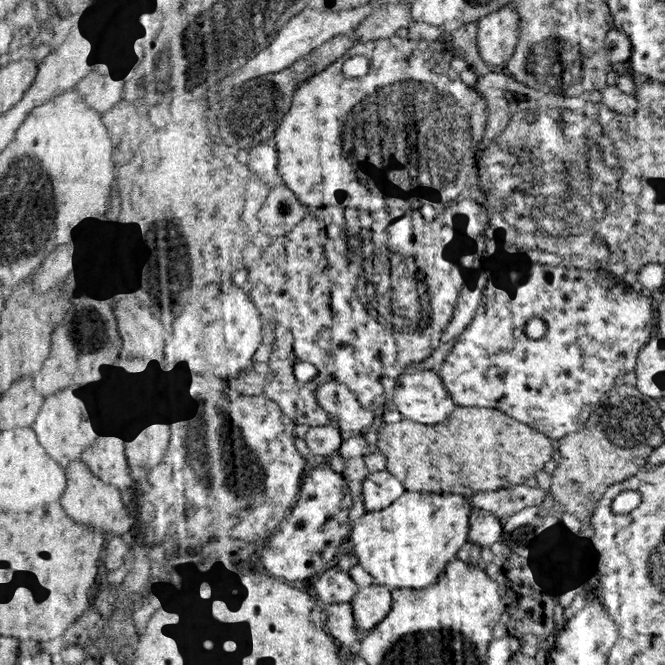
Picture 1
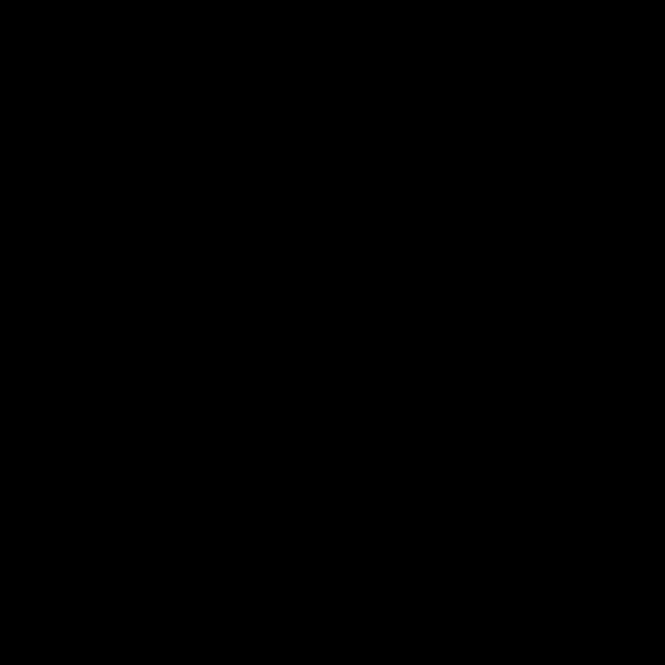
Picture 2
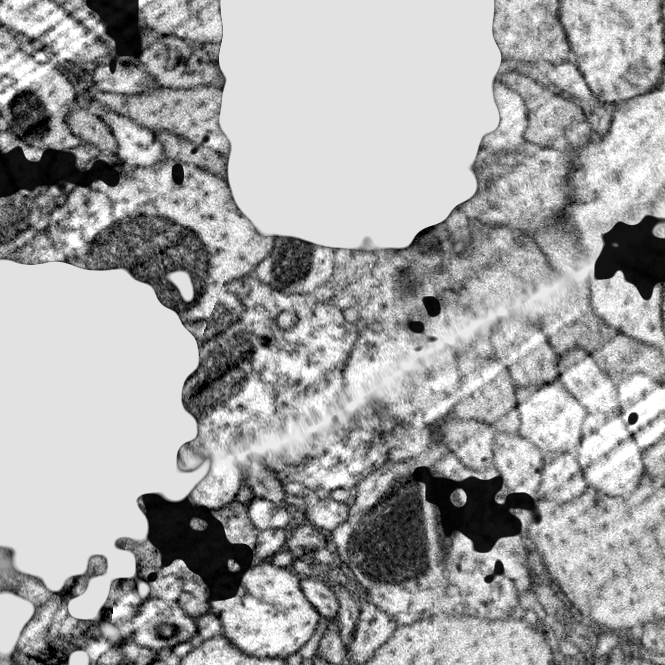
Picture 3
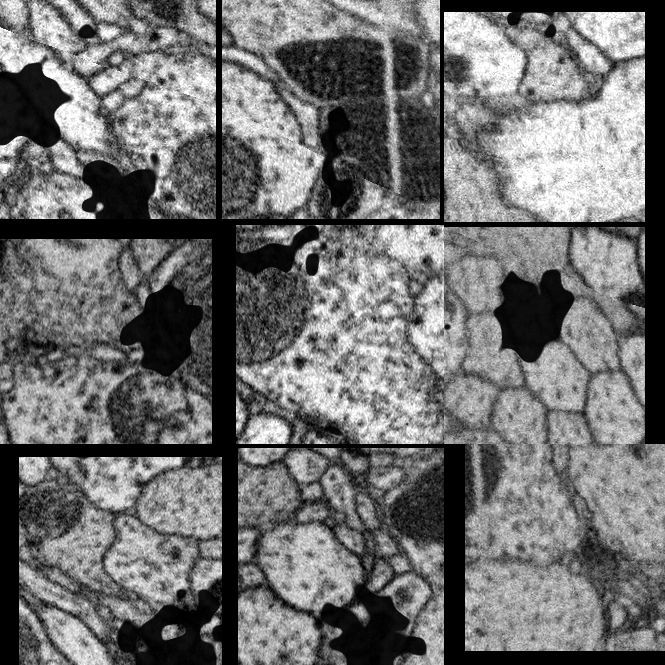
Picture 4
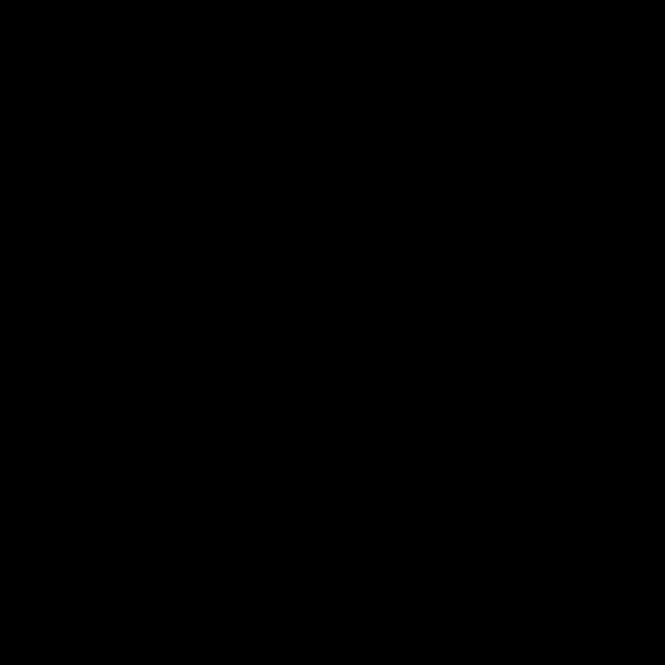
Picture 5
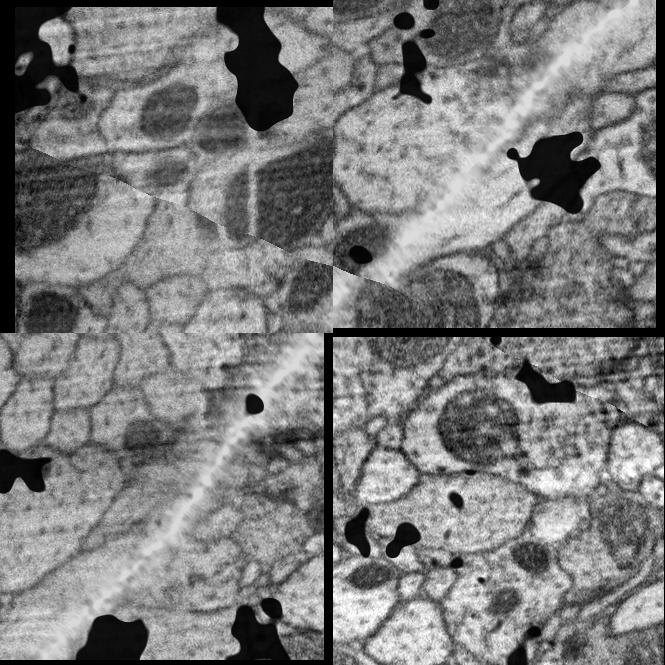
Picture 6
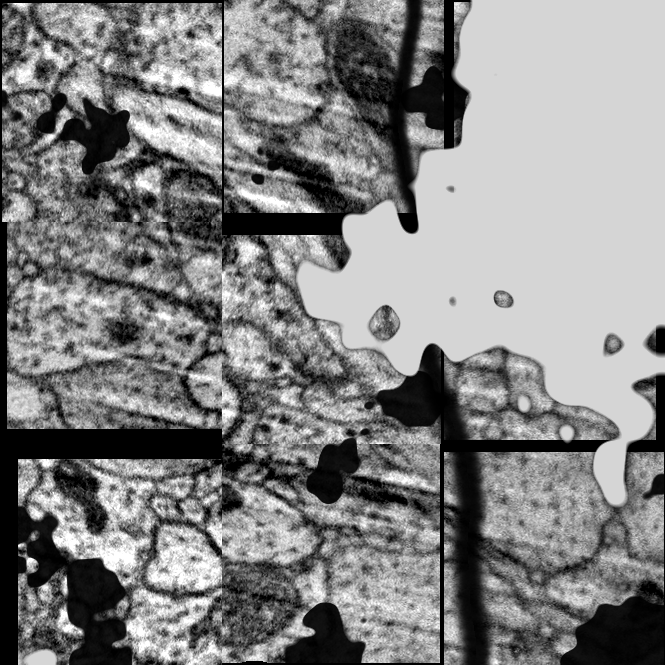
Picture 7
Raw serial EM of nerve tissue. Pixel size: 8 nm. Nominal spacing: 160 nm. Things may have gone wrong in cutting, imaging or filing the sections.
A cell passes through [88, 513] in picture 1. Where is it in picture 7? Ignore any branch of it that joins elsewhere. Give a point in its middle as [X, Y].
[486, 391]

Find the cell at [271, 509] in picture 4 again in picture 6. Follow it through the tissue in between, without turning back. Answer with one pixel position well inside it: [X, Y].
[474, 513]

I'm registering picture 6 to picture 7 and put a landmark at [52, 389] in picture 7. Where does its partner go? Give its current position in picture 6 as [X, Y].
[541, 499]

